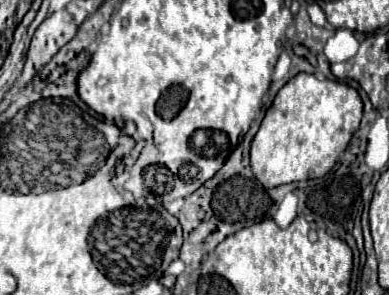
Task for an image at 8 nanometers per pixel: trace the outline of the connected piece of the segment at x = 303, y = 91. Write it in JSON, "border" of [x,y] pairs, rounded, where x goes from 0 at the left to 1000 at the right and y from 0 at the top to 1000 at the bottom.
{"border":[[[763,251],[748,264],[707,325],[697,366],[686,373],[666,447],[645,488],[645,576],[656,603],[681,637],[707,637],[722,624],[825,603],[861,563],[866,536],[887,515],[907,447],[923,434],[933,386],[933,346],[913,298],[866,271],[815,271],[805,251]]]}

